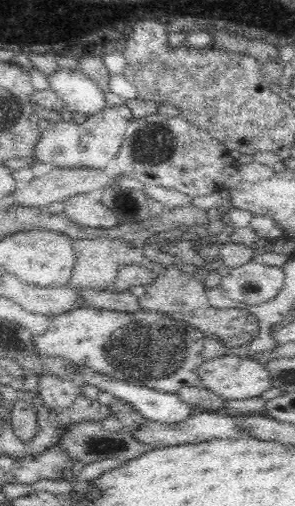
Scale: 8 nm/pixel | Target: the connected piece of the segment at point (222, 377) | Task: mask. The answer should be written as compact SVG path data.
M227 355L211 359L197 369L202 388L223 399L259 397L271 388L264 365L250 357Z

